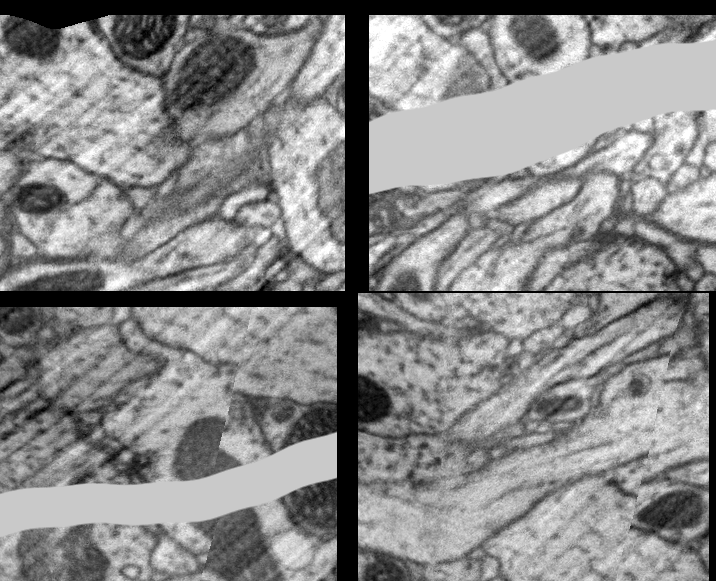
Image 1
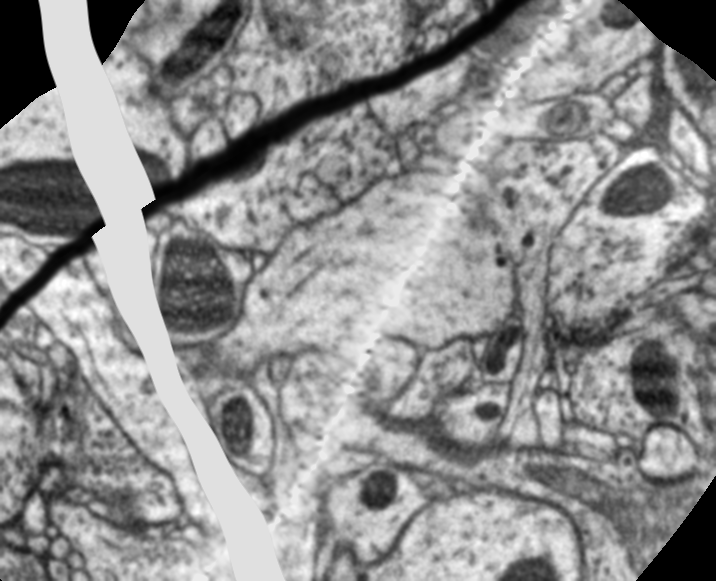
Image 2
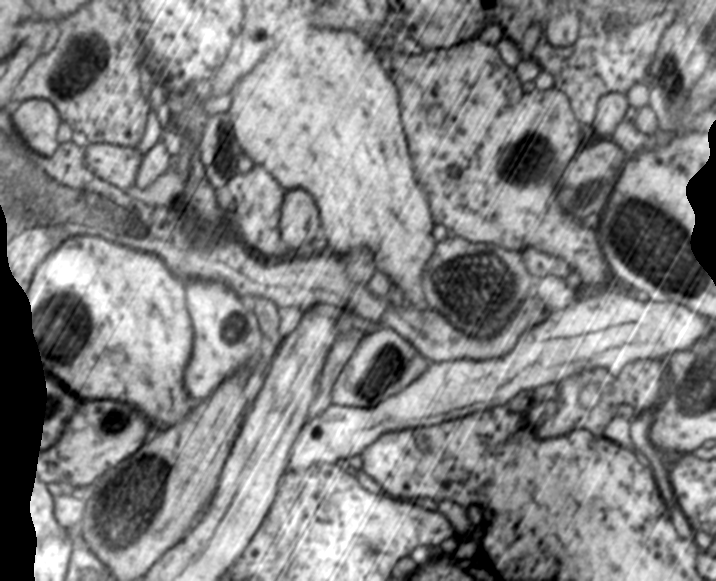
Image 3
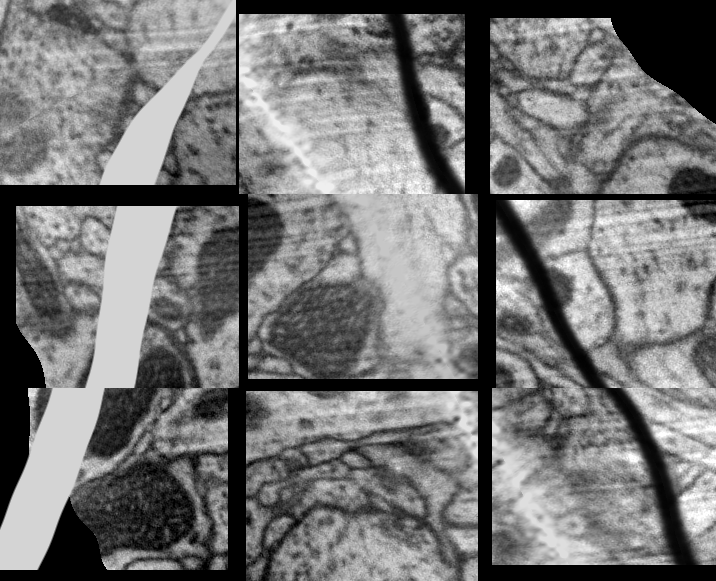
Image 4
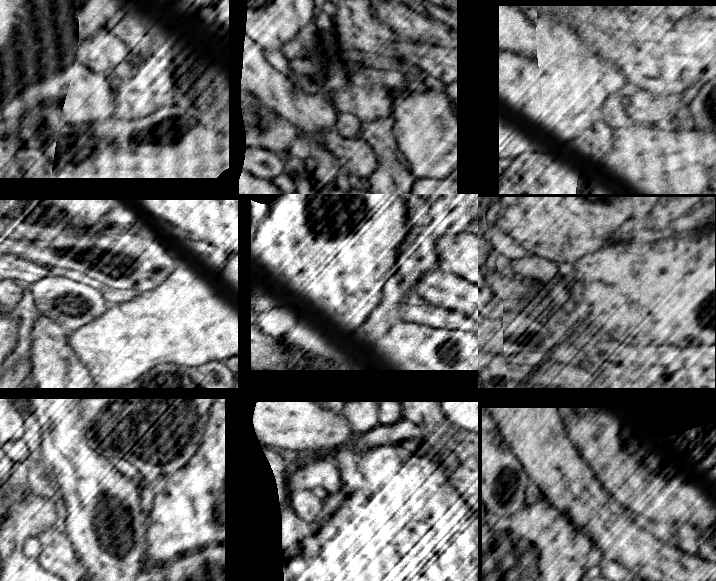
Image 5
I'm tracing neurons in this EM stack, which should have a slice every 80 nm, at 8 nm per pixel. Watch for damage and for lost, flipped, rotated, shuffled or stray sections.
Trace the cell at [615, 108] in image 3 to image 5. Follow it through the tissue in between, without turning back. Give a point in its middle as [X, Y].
[100, 50]

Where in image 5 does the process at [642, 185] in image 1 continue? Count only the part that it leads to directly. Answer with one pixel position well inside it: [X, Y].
[363, 414]

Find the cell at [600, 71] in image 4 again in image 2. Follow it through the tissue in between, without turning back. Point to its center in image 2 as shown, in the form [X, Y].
[592, 444]

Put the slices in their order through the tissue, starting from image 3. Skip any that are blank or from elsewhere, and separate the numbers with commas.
3, 2, 4, 5, 1

